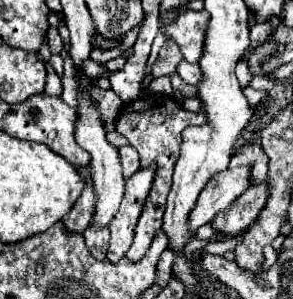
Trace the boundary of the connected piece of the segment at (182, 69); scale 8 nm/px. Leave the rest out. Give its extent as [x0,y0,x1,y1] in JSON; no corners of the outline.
[176,60,202,86]

